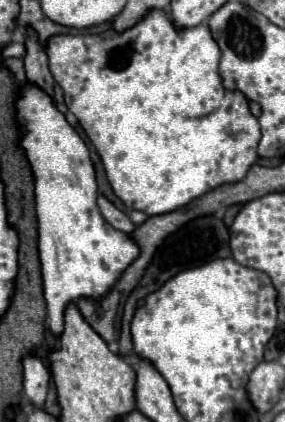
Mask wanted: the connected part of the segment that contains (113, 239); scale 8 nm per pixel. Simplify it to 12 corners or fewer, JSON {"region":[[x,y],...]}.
{"region":[[44,92],[16,108],[36,178],[48,329],[140,256],[90,152]]}

